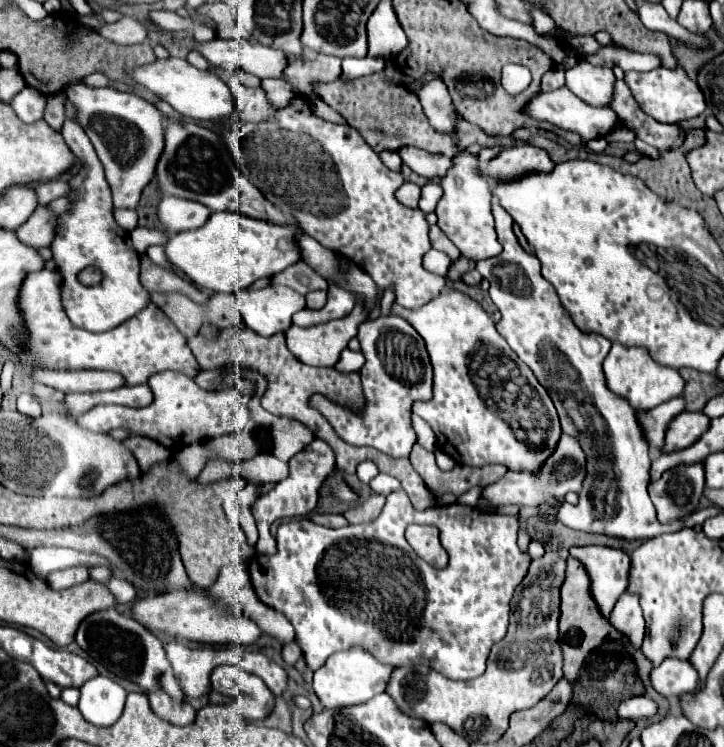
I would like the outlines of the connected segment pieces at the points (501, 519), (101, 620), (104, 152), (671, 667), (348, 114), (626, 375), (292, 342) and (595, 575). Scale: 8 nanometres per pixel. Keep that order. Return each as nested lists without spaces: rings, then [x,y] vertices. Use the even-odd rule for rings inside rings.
[[[394,491],[386,497],[382,515],[366,525],[348,525],[330,529],[314,521],[286,523],[278,529],[278,553],[258,555],[250,563],[250,577],[260,601],[284,611],[296,629],[298,645],[310,669],[318,669],[332,653],[362,643],[376,651],[380,659],[402,667],[408,663],[438,661],[442,675],[450,679],[480,677],[486,669],[486,659],[496,641],[506,635],[510,599],[516,585],[524,579],[530,567],[530,553],[518,547],[518,517],[488,513],[478,507],[460,503],[434,505],[426,511],[416,511],[406,491]],[[410,523],[432,523],[441,532],[440,542],[450,553],[446,569],[428,567],[404,539],[404,529]]]
[[[114,607],[90,613],[76,631],[76,643],[96,661],[100,661],[106,669],[110,669],[114,675],[130,679],[138,683],[150,697],[152,711],[179,726],[190,725],[195,721],[196,710],[189,703],[183,701],[176,703],[166,691],[160,687],[160,677],[164,671],[170,669],[170,661],[166,659],[166,651],[162,641],[144,625],[140,625],[136,619],[118,613]]]
[[[72,85],[66,93],[68,101],[76,109],[78,123],[84,127],[98,153],[98,159],[104,165],[116,209],[136,209],[140,193],[152,181],[156,159],[164,149],[164,115],[146,99],[114,87],[96,89],[88,85]]]
[[[664,659],[662,665],[652,669],[650,679],[656,691],[668,699],[690,693],[700,685],[698,671],[692,667],[692,663],[680,659]]]
[[[382,73],[360,77],[352,83],[344,83],[342,79],[322,83],[316,85],[316,95],[332,109],[336,109],[340,115],[344,115],[348,123],[354,129],[358,129],[360,135],[364,135],[366,143],[378,153],[384,149],[398,151],[400,147],[418,147],[428,153],[438,153],[444,157],[452,157],[456,153],[452,137],[440,135],[432,131],[432,127],[428,127],[426,115],[416,95],[412,95],[404,85],[388,83]]]
[[[614,343],[604,361],[604,373],[608,387],[618,395],[624,395],[634,409],[652,409],[658,403],[682,395],[684,391],[684,379],[678,369],[660,365],[644,347],[626,347],[622,343]]]
[[[359,302],[356,303],[352,313],[344,319],[338,319],[338,321],[328,321],[328,323],[322,323],[322,325],[314,325],[314,327],[308,327],[308,329],[302,329],[302,327],[296,327],[292,325],[288,331],[286,331],[286,339],[288,339],[288,349],[302,359],[302,363],[308,363],[308,365],[314,365],[314,367],[332,367],[338,359],[340,359],[340,353],[348,347],[348,341],[352,337],[356,337],[356,329],[358,329],[358,323],[366,321],[368,319],[369,312]]]
[[[586,545],[572,547],[570,555],[588,567],[592,579],[592,597],[596,599],[602,615],[610,615],[618,597],[628,589],[630,555],[622,549]]]

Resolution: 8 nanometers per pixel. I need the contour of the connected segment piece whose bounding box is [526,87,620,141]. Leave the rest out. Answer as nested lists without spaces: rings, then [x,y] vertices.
[[[560,87],[552,93],[540,93],[536,99],[532,99],[532,103],[528,103],[526,113],[534,119],[554,123],[554,125],[568,129],[568,131],[576,131],[584,141],[608,135],[616,127],[614,121],[620,121],[616,111],[612,111],[610,107],[590,107],[580,97],[576,97],[568,87]]]

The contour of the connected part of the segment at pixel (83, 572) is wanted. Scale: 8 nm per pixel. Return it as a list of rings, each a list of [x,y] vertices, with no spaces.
[[[70,567],[64,571],[54,571],[52,575],[46,577],[46,581],[52,589],[68,589],[68,587],[84,583],[88,579],[90,579],[88,567]]]

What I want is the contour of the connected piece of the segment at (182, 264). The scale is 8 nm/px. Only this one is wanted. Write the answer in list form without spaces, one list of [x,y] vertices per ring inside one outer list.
[[[224,211],[212,213],[200,229],[174,235],[164,249],[168,261],[184,271],[200,289],[238,293],[250,287],[256,279],[274,277],[302,259],[302,249],[296,245],[296,229],[296,225],[276,225],[234,211]]]

